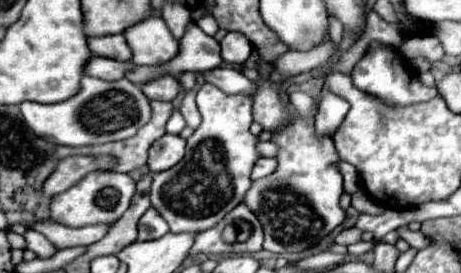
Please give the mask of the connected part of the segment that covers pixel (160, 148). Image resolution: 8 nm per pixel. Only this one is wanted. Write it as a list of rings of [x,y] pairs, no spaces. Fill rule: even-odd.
[[[164,134],[150,148],[148,168],[152,172],[162,172],[162,170],[168,170],[168,168],[176,166],[182,160],[182,156],[184,156],[184,148],[186,148],[186,140],[184,138],[172,136],[172,134]]]

